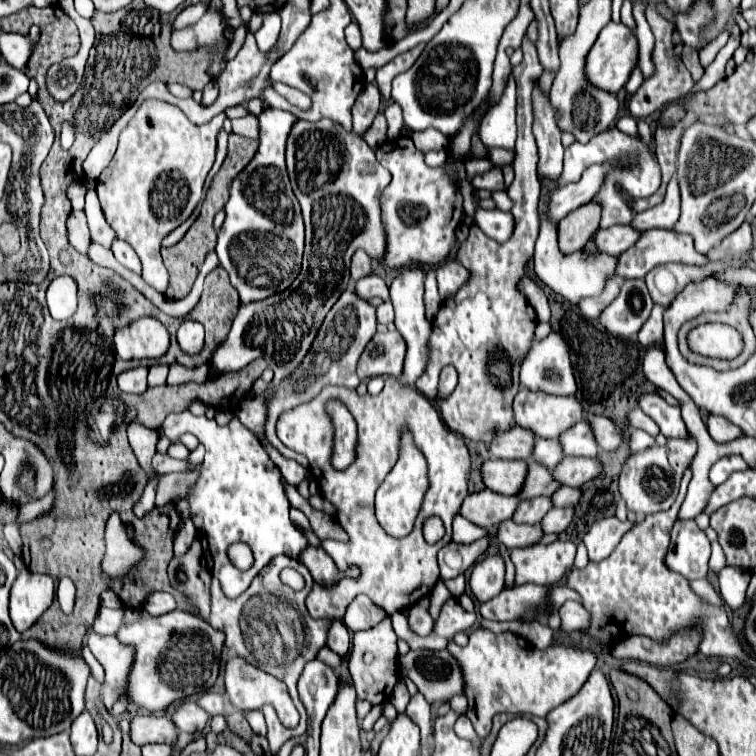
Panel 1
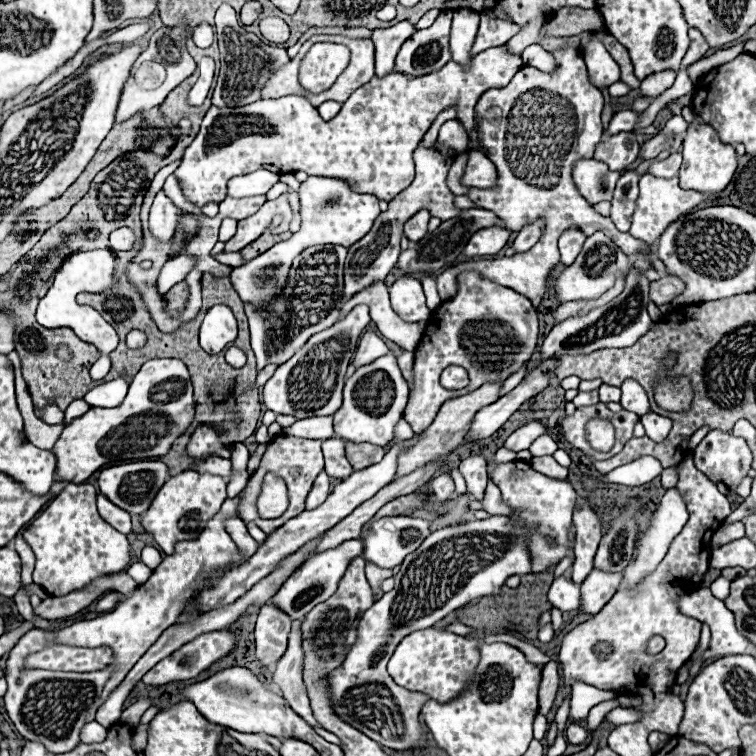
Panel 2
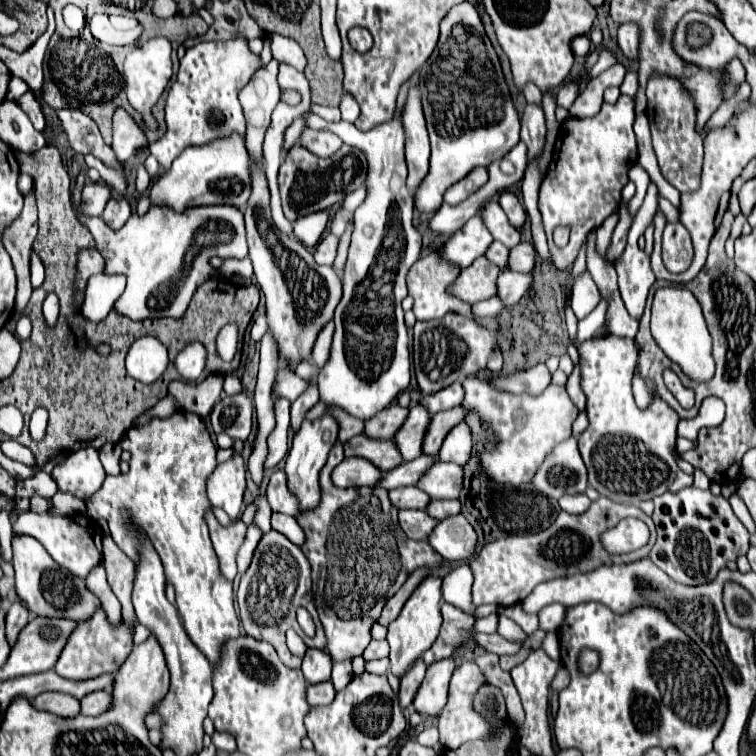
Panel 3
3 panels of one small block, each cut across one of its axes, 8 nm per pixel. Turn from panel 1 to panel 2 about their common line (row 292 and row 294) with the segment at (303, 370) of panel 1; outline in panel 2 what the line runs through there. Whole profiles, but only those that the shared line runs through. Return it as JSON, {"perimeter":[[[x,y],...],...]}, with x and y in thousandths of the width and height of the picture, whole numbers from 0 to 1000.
{"perimeter":[[[574,190],[571,196],[553,193],[548,198],[548,214],[550,214],[548,241],[537,251],[532,251],[521,265],[516,265],[516,275],[497,288],[492,304],[479,317],[474,317],[471,323],[466,323],[460,328],[458,352],[455,352],[455,386],[452,386],[455,399],[463,397],[468,389],[479,386],[481,381],[492,378],[495,373],[508,373],[508,368],[524,352],[524,344],[532,333],[529,331],[532,299],[550,280],[563,275],[563,278],[569,278],[571,286],[577,286],[582,291],[595,291],[608,283],[608,278],[601,272],[601,257],[590,246],[590,230],[595,225],[595,217],[601,214],[601,206],[603,206],[601,198],[582,193],[582,190]]]}

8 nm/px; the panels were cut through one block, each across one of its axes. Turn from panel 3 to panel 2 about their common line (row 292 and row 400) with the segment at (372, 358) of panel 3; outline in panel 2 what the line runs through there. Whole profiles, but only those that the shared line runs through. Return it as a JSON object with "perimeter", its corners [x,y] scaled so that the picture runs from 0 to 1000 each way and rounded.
{"perimeter":[[[511,468],[481,487],[474,487],[455,511],[455,534],[442,548],[442,574],[447,579],[474,587],[489,585],[497,590],[511,590],[521,577],[521,563],[532,553],[534,537],[540,532],[540,508],[532,500],[524,471]]]}

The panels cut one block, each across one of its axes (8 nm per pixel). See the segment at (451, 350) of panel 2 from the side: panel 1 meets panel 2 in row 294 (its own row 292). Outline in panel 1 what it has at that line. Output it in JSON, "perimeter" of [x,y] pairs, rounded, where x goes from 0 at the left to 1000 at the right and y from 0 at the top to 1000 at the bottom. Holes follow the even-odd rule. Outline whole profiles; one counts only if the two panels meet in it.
{"perimeter":[[[696,48],[690,53],[690,69],[693,77],[685,87],[677,90],[677,101],[683,106],[685,114],[685,185],[683,185],[683,212],[680,212],[680,241],[672,249],[672,259],[680,267],[677,272],[677,286],[680,286],[680,307],[677,315],[667,323],[659,323],[656,317],[646,315],[638,304],[632,304],[632,299],[622,299],[622,310],[619,315],[608,323],[606,333],[603,333],[603,347],[608,347],[611,352],[616,352],[616,357],[622,360],[622,368],[616,373],[616,378],[608,378],[606,386],[587,397],[582,402],[582,410],[577,415],[577,421],[571,423],[571,447],[566,450],[566,484],[561,489],[561,495],[553,500],[550,513],[577,529],[585,556],[587,561],[603,571],[611,574],[619,582],[638,582],[638,585],[648,585],[653,579],[656,571],[675,566],[675,561],[680,558],[677,553],[677,529],[685,519],[685,492],[688,492],[688,481],[693,476],[693,468],[698,468],[704,450],[706,450],[706,434],[709,434],[709,413],[704,410],[704,405],[698,402],[698,397],[693,394],[693,389],[685,381],[685,373],[696,365],[696,349],[706,336],[706,320],[712,315],[712,304],[714,304],[714,286],[712,286],[712,265],[714,265],[714,241],[712,241],[712,193],[709,193],[709,183],[704,177],[704,116],[706,116],[706,106],[717,101],[717,87],[709,71],[709,58],[701,56]],[[587,484],[601,484],[606,492],[606,511],[603,516],[593,524],[593,526],[582,526],[579,524],[579,500],[582,500],[582,489]]]}

